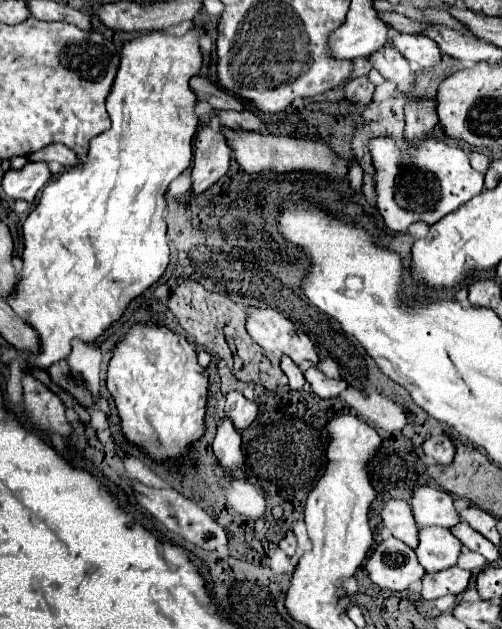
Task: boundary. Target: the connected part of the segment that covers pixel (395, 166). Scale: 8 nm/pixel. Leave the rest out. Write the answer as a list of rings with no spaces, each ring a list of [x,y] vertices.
[[[375,138],[369,146],[377,170],[377,206],[385,226],[393,232],[403,232],[417,220],[435,224],[483,192],[483,174],[469,164],[469,156],[455,144],[425,138],[421,146],[409,148],[407,140],[397,144],[391,138]]]

